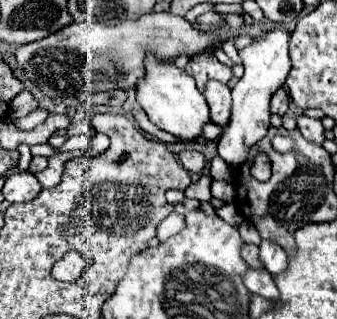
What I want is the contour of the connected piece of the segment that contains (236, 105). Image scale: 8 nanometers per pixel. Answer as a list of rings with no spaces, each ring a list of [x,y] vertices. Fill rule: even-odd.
[[[283,28],[271,30],[255,40],[253,46],[239,52],[245,74],[233,88],[233,110],[229,124],[225,126],[219,138],[219,156],[231,166],[239,168],[249,158],[249,148],[257,144],[269,130],[269,100],[277,88],[285,84],[285,78],[291,68],[289,60],[289,32]]]

